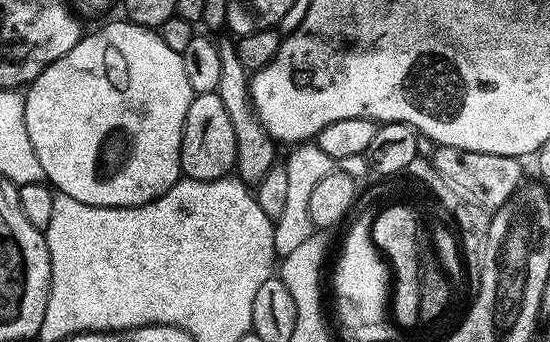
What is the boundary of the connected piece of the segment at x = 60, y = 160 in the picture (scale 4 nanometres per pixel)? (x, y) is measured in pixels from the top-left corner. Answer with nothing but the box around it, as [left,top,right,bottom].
[23,19,193,209]

